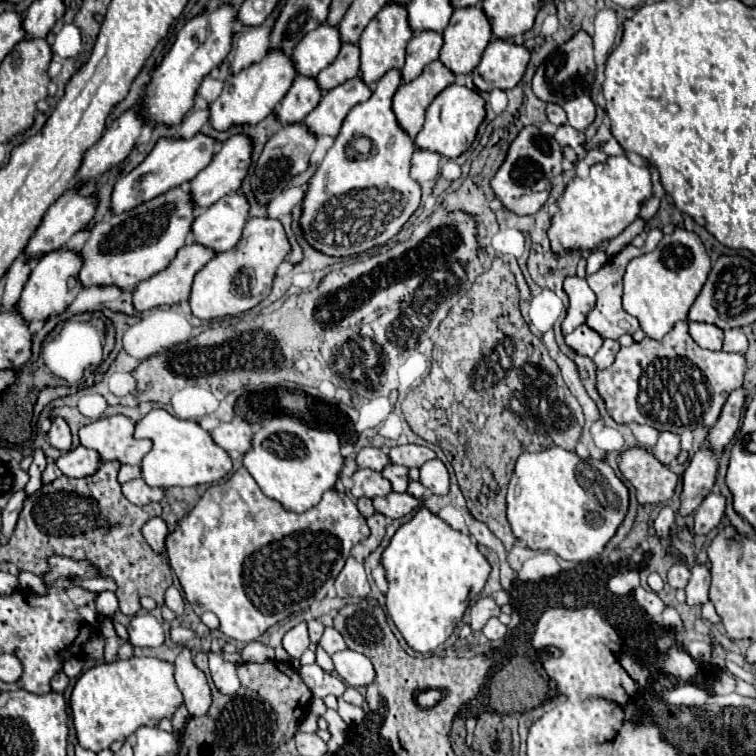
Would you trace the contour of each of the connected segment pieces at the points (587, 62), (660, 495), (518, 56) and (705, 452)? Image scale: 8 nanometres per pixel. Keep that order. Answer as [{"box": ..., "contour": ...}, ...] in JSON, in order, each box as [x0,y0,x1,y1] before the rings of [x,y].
[{"box":[532,32,596,104],"contour":[[[578,32],[574,38],[570,38],[566,44],[558,46],[536,70],[532,78],[532,90],[542,102],[554,102],[554,104],[564,104],[566,100],[574,98],[578,94],[586,94],[592,84],[592,74],[596,70],[594,64],[594,52],[592,52],[592,38],[586,32]]]},{"box":[620,448,676,504],"contour":[[[630,448],[620,458],[620,470],[636,488],[640,504],[662,504],[672,498],[676,474],[642,448]]]},{"box":[474,38,530,92],"contour":[[[494,38],[474,72],[474,84],[480,92],[490,92],[494,88],[508,90],[514,88],[530,62],[530,52],[526,46],[516,46],[510,40]]]},{"box":[680,442,718,516],"contour":[[[704,442],[702,448],[692,456],[684,476],[682,476],[682,494],[680,494],[680,516],[692,514],[700,502],[708,496],[708,492],[714,486],[718,472],[718,464],[714,454],[710,452],[708,444]]]}]

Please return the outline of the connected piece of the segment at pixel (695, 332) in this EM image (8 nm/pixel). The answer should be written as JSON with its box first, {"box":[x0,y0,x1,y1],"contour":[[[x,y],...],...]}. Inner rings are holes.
{"box":[688,322,724,350],"contour":[[[688,322],[690,324],[690,336],[692,340],[706,350],[722,350],[724,334],[718,326],[702,324],[702,322]]]}

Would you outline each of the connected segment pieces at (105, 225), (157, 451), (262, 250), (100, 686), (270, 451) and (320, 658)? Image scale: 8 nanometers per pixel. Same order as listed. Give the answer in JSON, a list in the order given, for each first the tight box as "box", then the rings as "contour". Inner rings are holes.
[{"box":[80,186,196,290],"contour":[[[176,186],[166,194],[156,196],[128,212],[110,214],[102,222],[92,226],[90,238],[80,250],[84,266],[80,270],[82,286],[108,286],[116,284],[126,290],[138,282],[164,270],[176,256],[178,248],[186,244],[196,218],[196,204],[188,188]]]},{"box":[134,408,232,488],"contour":[[[164,408],[150,410],[134,430],[134,438],[152,440],[152,450],[144,456],[140,468],[142,478],[152,488],[172,488],[172,486],[198,486],[222,480],[232,470],[230,456],[218,448],[206,430],[196,422],[180,420],[166,412]]]},{"box":[188,216,290,320],"contour":[[[268,216],[250,218],[244,226],[240,242],[232,250],[218,254],[196,274],[188,300],[192,306],[192,314],[200,320],[212,320],[220,316],[234,316],[254,308],[270,294],[276,270],[290,254],[290,250],[290,242],[280,220]]]},{"box":[70,656,184,752],"contour":[[[150,656],[92,666],[78,678],[70,698],[78,744],[92,752],[100,752],[116,740],[126,740],[140,726],[158,726],[162,718],[172,718],[182,704],[184,696],[174,680],[174,664]]]},{"box":[244,418,342,514],"contour":[[[272,418],[252,438],[252,448],[244,454],[244,468],[258,482],[260,490],[280,502],[288,512],[302,514],[316,506],[322,494],[334,488],[342,470],[340,440],[334,432],[302,426],[294,418]]]},{"box":[316,646,334,674],"contour":[[[318,646],[316,650],[316,664],[326,672],[326,674],[332,674],[334,672],[334,664],[332,664],[332,658]]]}]

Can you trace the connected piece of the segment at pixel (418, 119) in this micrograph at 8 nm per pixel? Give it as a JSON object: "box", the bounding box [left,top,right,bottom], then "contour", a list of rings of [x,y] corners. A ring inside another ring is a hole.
{"box":[394,60,456,138],"contour":[[[440,60],[430,62],[418,78],[412,82],[406,82],[398,88],[394,94],[394,114],[400,122],[400,126],[414,138],[422,124],[424,124],[424,112],[430,106],[430,102],[450,84],[456,82],[456,74],[450,72]]]}

